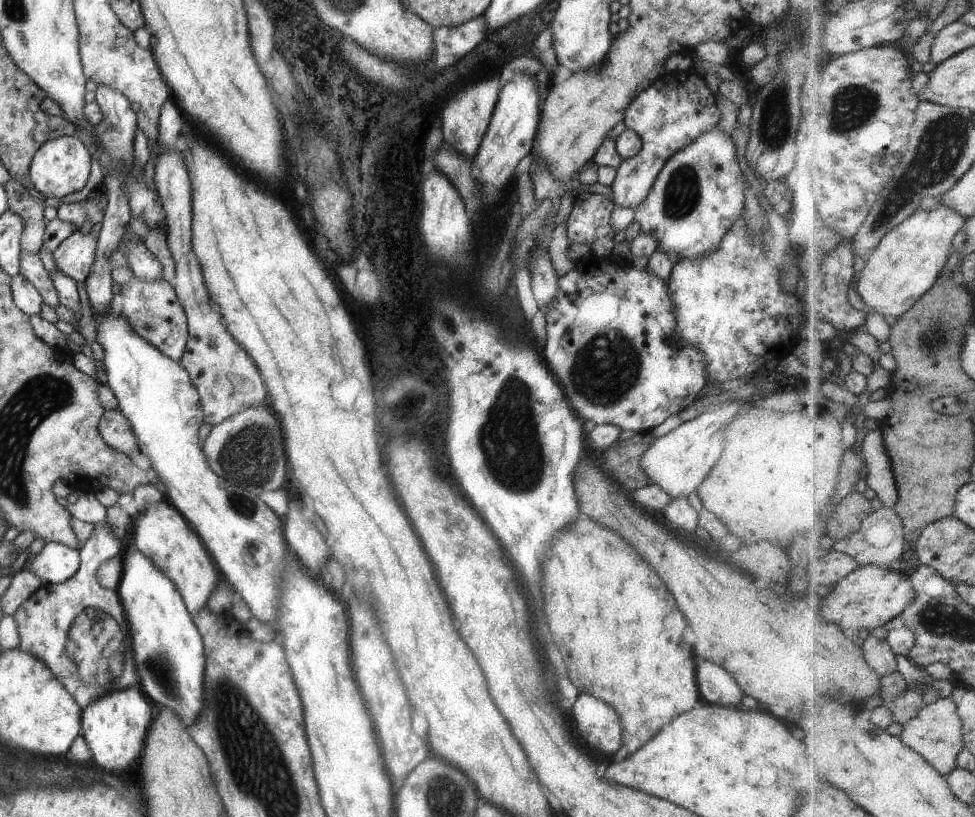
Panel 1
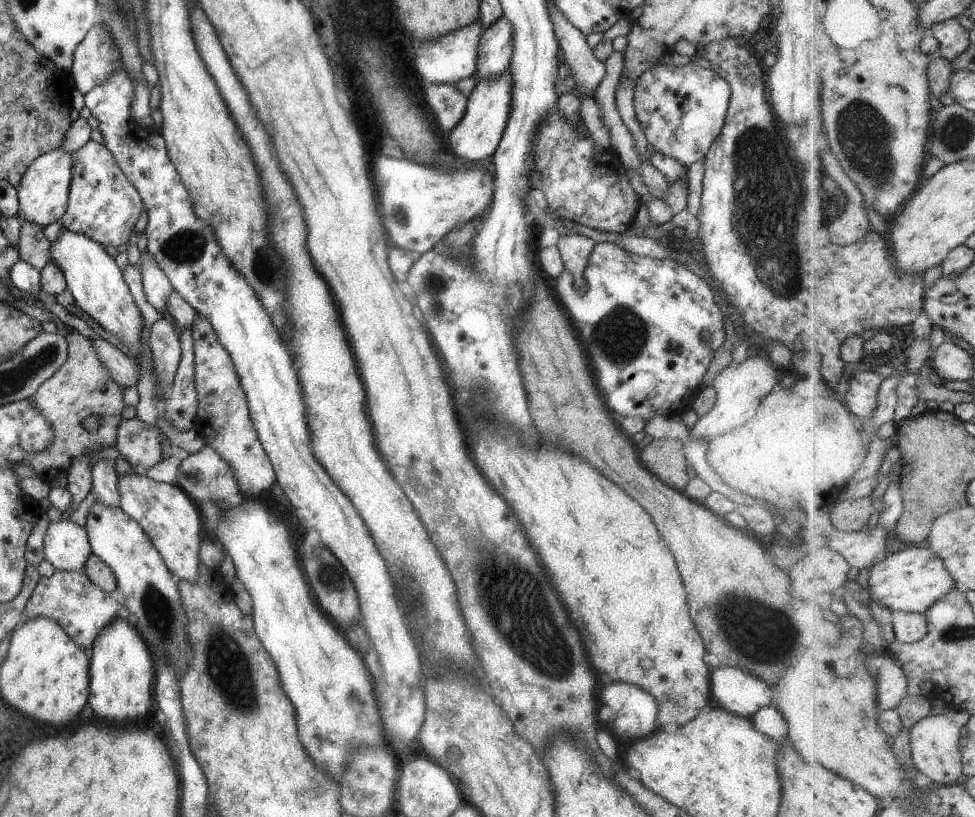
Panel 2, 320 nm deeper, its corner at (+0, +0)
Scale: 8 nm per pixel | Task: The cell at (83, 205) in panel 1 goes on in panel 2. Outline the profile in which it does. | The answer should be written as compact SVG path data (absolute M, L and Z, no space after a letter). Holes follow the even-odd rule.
M89 139L71 154L72 169L67 206L59 222L67 230L81 233L106 249L133 241L133 227L142 213L142 202L135 187L125 178L113 155L102 143Z

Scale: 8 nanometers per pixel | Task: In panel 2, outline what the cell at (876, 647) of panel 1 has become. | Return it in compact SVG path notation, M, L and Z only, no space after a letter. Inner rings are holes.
M887 651L877 662L876 693L883 711L895 711L898 704L909 694L908 678L901 665Z

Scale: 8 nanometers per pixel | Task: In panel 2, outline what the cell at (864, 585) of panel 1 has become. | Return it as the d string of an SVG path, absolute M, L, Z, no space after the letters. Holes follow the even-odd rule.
M927 544L883 557L864 573L872 598L891 611L926 613L937 601L958 588L943 559Z

